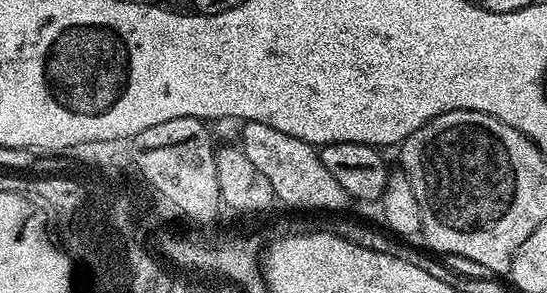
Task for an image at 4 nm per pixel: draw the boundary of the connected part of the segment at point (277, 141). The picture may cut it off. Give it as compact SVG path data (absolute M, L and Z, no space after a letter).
M243 122L241 127L241 149L248 161L252 161L252 165L256 165L256 169L260 169L264 177L268 177L279 204L287 203L302 211L338 211L348 202L345 189L324 167L315 144L280 133L280 129L272 129L272 125Z

